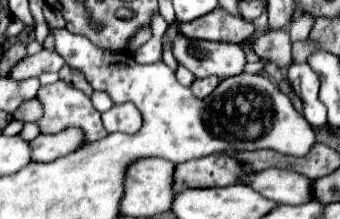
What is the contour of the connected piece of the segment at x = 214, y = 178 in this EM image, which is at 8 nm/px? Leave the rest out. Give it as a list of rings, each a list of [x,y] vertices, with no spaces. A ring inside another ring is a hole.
[[[211,154],[195,160],[187,160],[175,166],[173,192],[187,188],[211,188],[239,184],[241,176],[251,170],[243,168],[235,158],[227,154]]]

